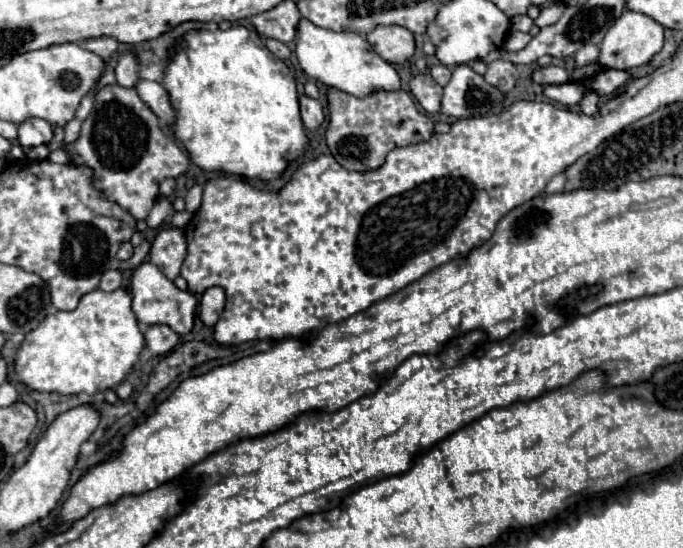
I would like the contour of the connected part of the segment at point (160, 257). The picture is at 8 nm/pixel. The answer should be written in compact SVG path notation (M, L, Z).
M165 228L153 240L149 262L153 262L169 280L179 276L179 268L187 256L187 240L181 228Z

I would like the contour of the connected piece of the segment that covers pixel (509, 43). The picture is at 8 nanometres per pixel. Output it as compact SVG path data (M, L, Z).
M511 30L509 34L507 34L507 40L505 40L505 44L503 44L503 48L507 50L507 52L519 52L519 50L523 50L529 42L531 42L531 34L527 34L527 32L517 32L517 30Z

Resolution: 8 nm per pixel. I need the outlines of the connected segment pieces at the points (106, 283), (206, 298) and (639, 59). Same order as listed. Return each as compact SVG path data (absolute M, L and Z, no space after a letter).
M107 270L99 282L99 288L105 292L117 290L121 286L121 272L119 270Z
M219 286L209 288L203 294L201 306L199 306L199 318L201 318L201 322L205 326L213 326L219 320L223 308L225 308L225 292Z
M629 10L605 34L601 42L599 64L605 68L627 68L627 70L643 66L663 48L663 32L665 28L659 22L655 22L651 16Z

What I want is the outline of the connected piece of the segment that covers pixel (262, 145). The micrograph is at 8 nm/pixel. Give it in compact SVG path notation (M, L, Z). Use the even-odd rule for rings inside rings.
M233 26L229 30L189 32L179 44L175 58L167 64L163 86L177 110L175 136L183 142L187 152L191 146L193 164L207 172L235 174L251 180L275 180L287 170L289 160L297 160L309 152L309 136L299 114L295 78L283 60L271 56L255 30Z

